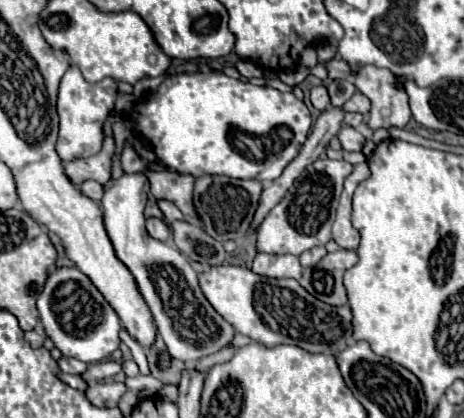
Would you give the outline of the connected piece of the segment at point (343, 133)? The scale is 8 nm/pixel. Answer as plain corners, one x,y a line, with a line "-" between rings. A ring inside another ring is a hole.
346,124
338,132
338,140
340,140
342,148
348,150
348,152
360,152
362,144
364,144
364,136
356,128
346,126

